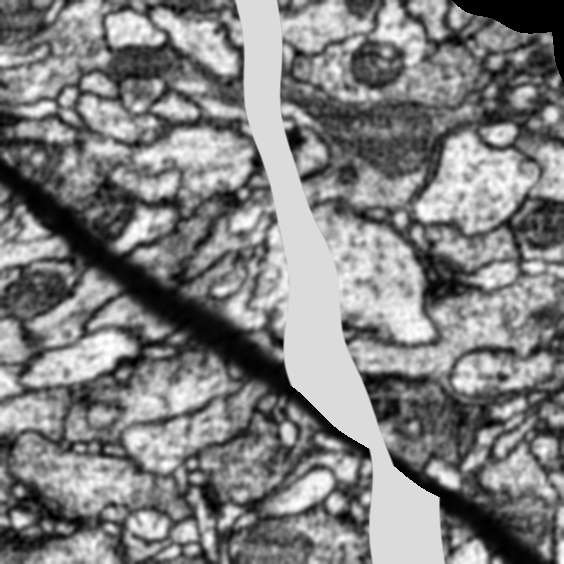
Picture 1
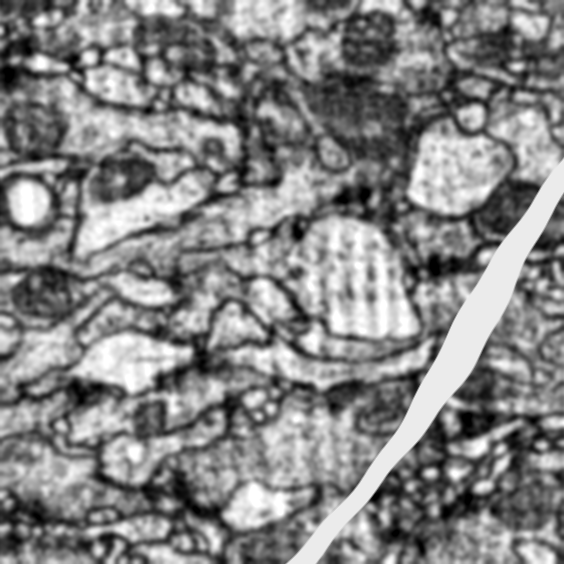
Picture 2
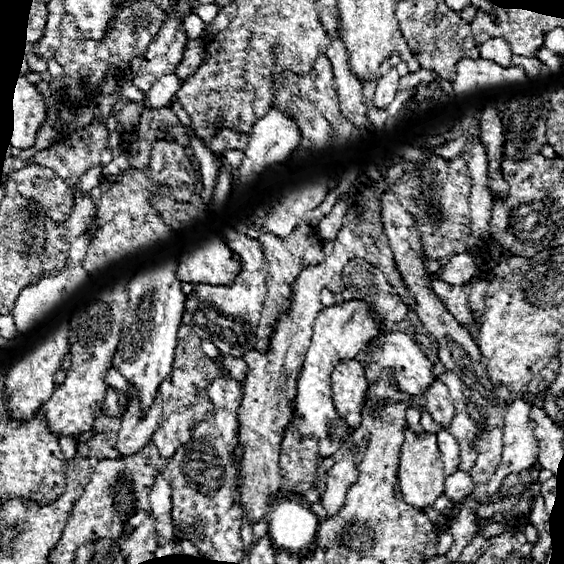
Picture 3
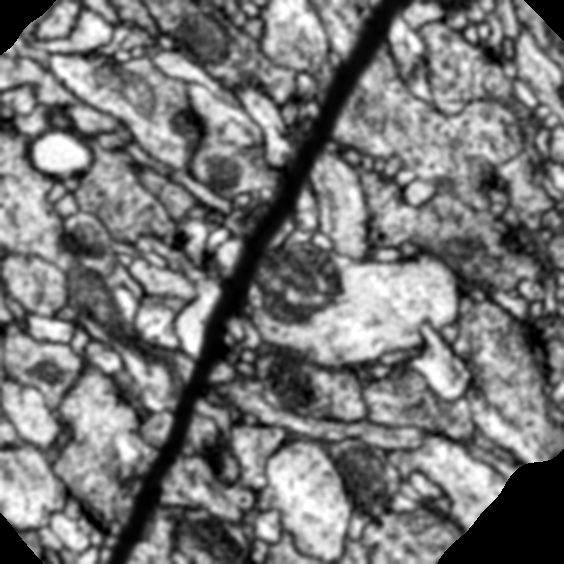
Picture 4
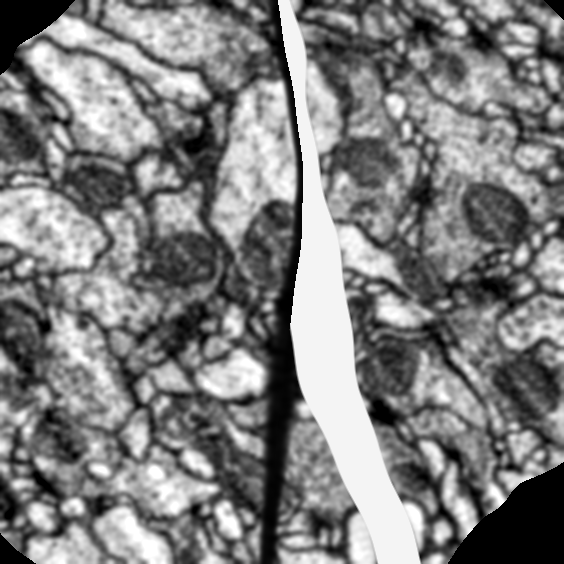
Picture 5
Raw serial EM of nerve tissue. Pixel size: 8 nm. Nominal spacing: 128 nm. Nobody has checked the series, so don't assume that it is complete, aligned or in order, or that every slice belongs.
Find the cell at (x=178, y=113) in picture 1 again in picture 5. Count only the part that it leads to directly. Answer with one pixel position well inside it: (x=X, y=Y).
(x=252, y=416)

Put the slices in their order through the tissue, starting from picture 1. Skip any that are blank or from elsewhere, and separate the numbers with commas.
1, 2, 3, 4, 5

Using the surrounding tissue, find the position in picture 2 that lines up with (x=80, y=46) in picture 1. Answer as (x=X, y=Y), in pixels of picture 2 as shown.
(x=100, y=18)

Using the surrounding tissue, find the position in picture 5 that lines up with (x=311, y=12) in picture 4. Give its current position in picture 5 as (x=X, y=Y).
(x=557, y=295)

